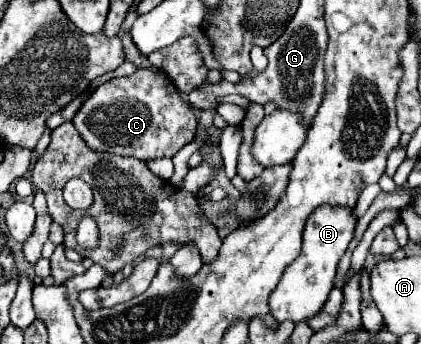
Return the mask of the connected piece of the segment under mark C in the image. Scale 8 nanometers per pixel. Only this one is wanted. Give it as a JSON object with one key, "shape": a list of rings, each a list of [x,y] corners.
{"shape":[[[137,68],[131,76],[101,84],[79,108],[73,124],[93,150],[133,156],[143,162],[173,158],[197,130],[193,108],[179,96],[173,82],[153,68]]]}

